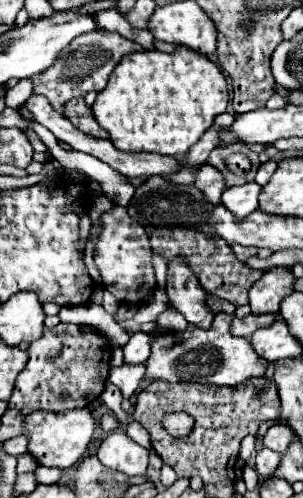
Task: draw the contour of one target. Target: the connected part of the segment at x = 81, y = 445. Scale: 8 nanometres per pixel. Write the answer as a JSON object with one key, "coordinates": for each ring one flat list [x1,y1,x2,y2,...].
{"coordinates":[[73,409,67,413,39,413,39,411,35,411,27,417,27,421,23,421,23,435,29,439,27,453,33,455,33,459,39,465,67,469,75,461,79,461,79,457,85,453,95,427,97,425,95,425,95,419,89,409]]}

